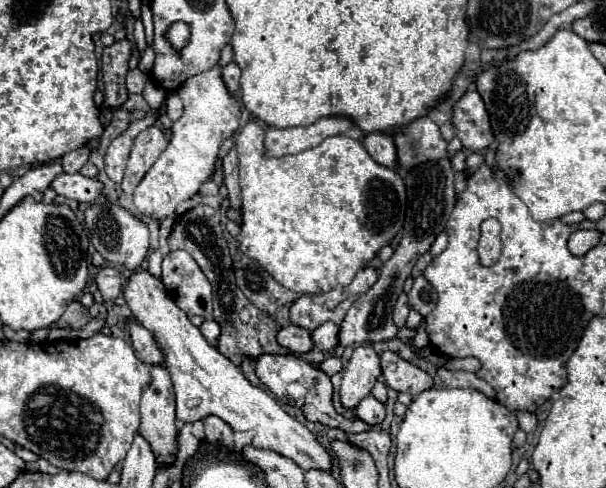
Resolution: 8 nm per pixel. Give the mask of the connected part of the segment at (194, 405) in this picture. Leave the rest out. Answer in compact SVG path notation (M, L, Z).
M138 270L128 280L124 296L134 318L152 332L158 348L164 354L164 366L172 376L176 392L178 420L196 422L206 418L208 414L214 414L234 430L256 430L256 448L274 450L286 458L292 458L302 470L330 470L330 454L322 444L318 444L314 434L288 412L284 412L268 392L252 386L226 356L222 356L214 346L206 342L200 328L196 328L188 320L188 316L168 298L160 278L154 278L150 272Z

